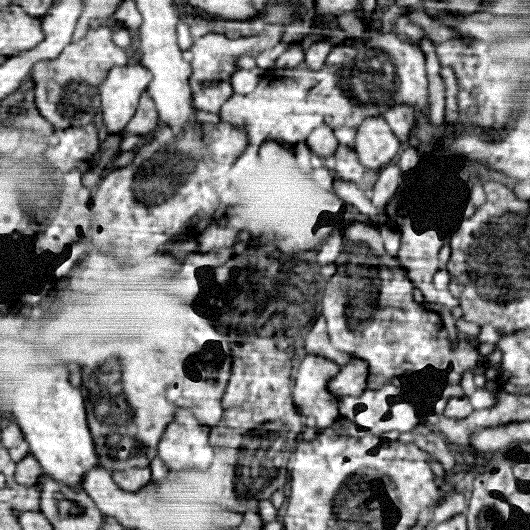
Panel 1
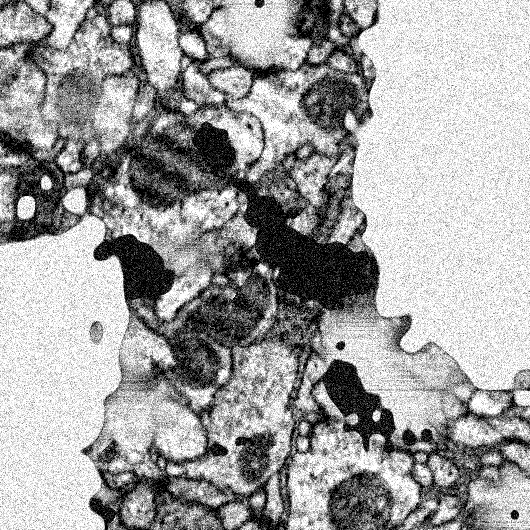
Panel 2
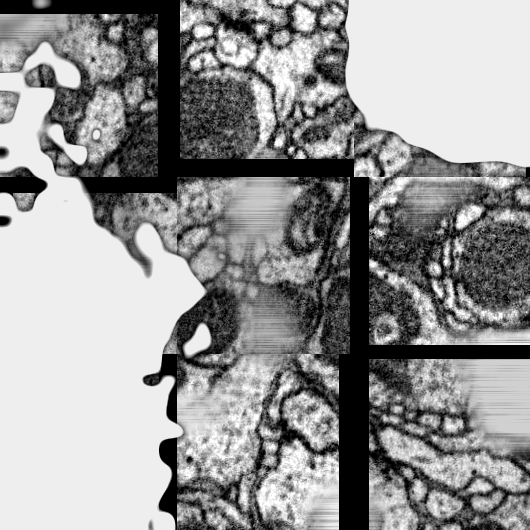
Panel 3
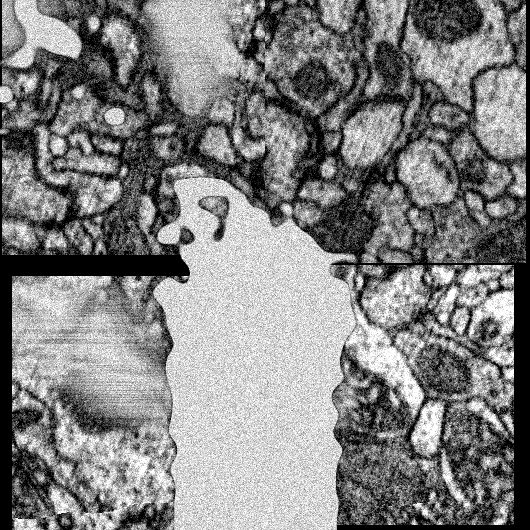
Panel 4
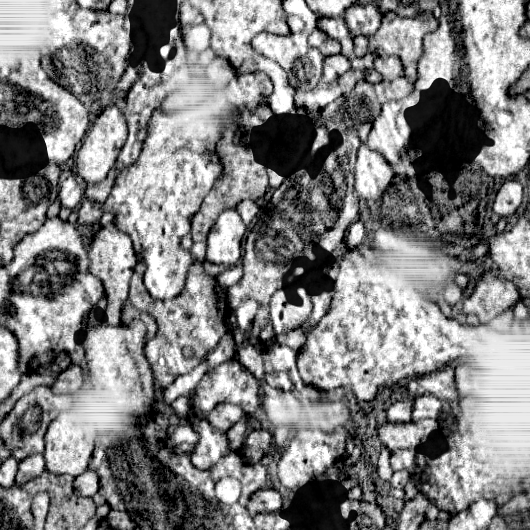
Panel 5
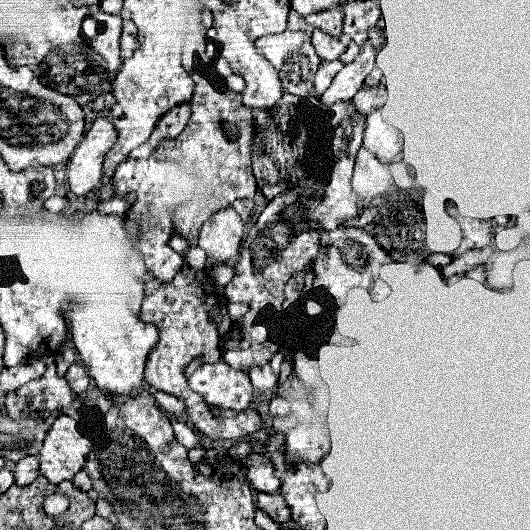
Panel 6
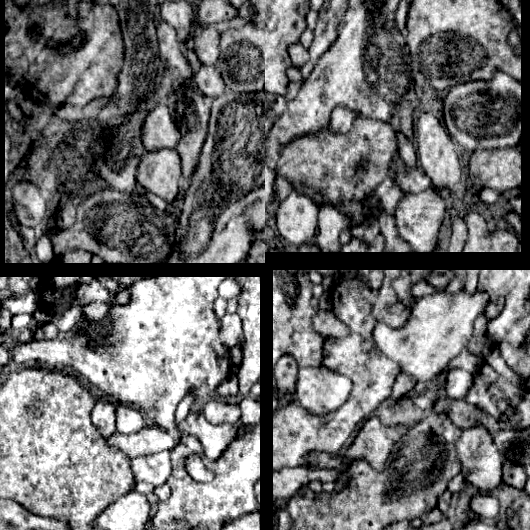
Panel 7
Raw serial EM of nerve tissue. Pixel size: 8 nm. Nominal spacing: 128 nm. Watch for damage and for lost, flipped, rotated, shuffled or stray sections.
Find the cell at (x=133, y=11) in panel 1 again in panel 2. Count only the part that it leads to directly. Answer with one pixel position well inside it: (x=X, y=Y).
(x=122, y=12)

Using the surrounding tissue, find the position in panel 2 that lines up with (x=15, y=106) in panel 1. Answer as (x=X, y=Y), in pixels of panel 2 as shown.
(x=18, y=105)

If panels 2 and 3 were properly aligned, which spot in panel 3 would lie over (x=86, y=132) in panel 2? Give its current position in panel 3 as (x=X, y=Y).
(x=80, y=131)

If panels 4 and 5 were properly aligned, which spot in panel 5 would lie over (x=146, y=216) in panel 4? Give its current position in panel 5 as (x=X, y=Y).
(x=364, y=488)

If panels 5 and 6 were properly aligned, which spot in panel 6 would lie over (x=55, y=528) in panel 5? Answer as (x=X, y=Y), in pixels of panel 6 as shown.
(x=55, y=528)

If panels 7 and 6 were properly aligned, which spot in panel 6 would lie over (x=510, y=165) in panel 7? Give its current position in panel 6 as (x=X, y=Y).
(x=9, y=179)

